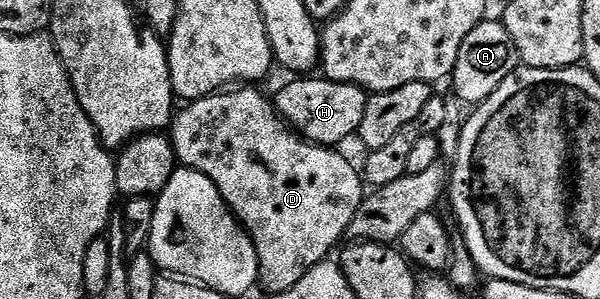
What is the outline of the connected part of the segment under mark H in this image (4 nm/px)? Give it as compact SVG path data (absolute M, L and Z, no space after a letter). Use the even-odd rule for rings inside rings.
M311 75L306 79L291 79L291 82L273 97L273 109L303 140L310 141L313 145L339 147L346 137L354 138L358 134L368 96L367 90L359 85L337 83L319 75Z

